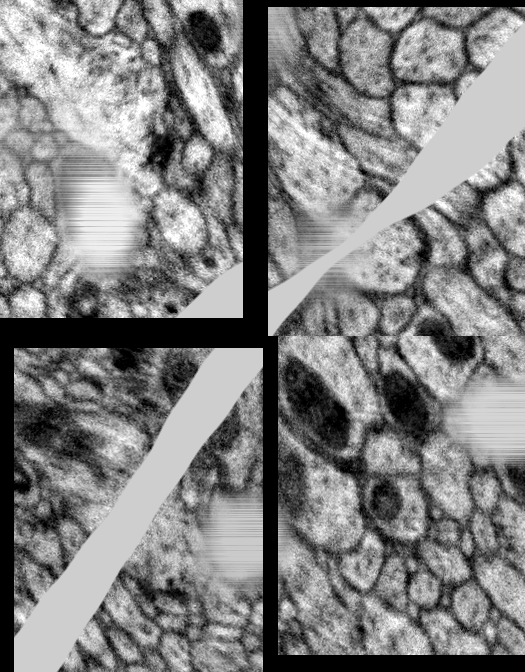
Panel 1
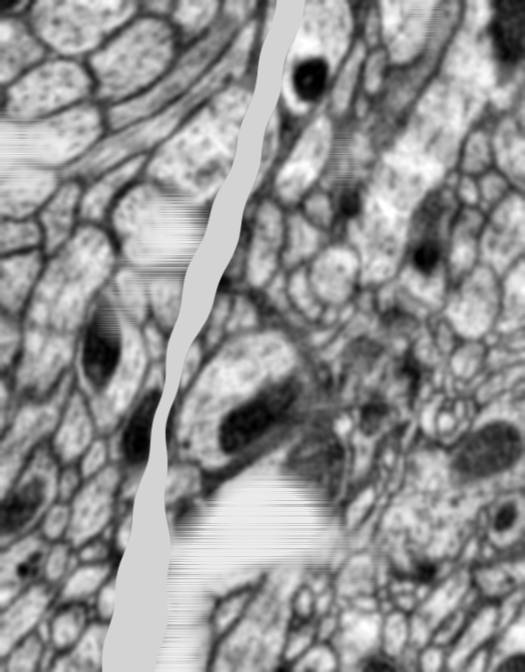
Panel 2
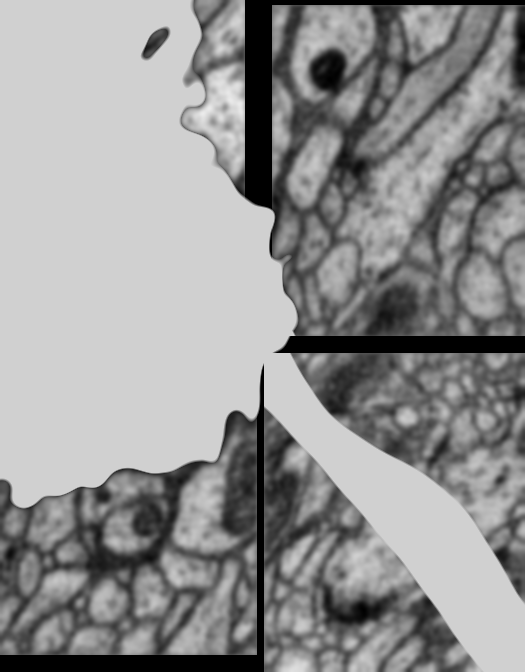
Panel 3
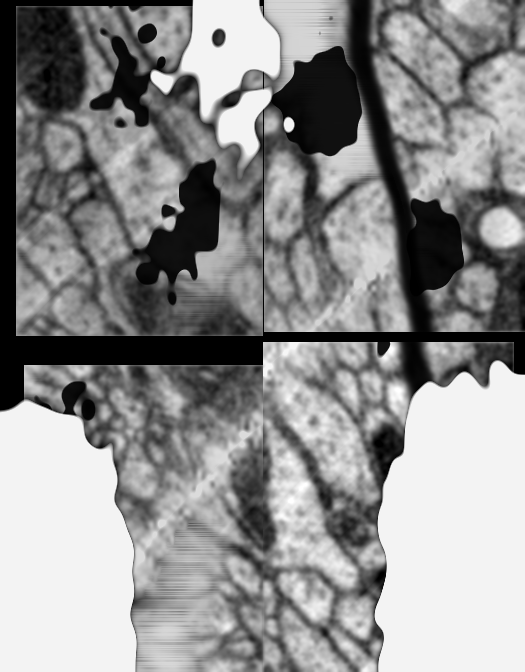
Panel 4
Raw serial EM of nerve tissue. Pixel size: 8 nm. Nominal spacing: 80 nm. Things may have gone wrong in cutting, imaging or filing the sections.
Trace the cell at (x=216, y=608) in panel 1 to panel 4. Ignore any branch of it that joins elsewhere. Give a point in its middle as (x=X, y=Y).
(x=212, y=615)

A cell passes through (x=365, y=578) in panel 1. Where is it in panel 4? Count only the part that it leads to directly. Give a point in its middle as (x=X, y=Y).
(x=312, y=596)

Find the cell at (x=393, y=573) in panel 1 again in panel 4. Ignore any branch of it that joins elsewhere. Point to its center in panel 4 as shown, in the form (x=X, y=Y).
(x=353, y=612)

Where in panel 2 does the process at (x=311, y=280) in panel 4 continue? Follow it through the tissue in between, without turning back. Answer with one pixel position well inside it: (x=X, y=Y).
(x=267, y=239)

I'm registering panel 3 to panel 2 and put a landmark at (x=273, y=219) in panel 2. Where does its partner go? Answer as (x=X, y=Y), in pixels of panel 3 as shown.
(x=290, y=205)

